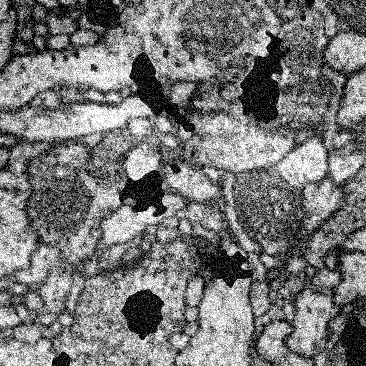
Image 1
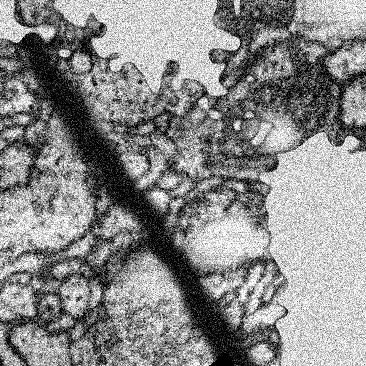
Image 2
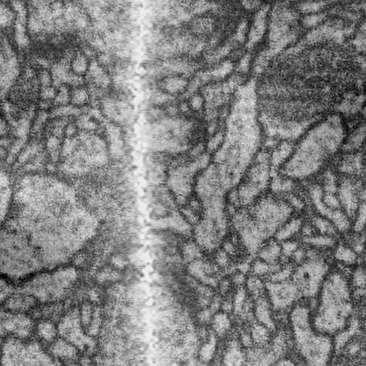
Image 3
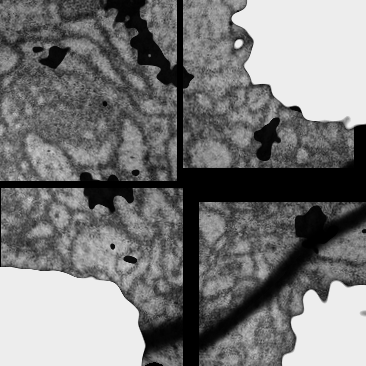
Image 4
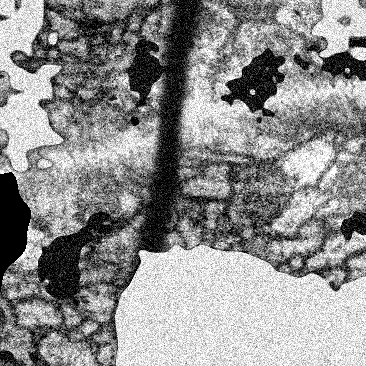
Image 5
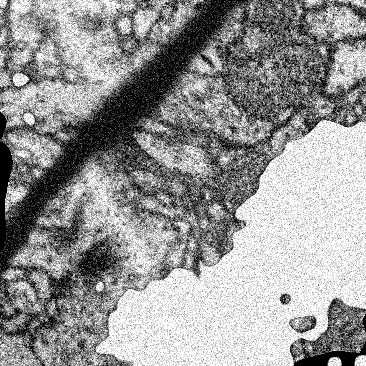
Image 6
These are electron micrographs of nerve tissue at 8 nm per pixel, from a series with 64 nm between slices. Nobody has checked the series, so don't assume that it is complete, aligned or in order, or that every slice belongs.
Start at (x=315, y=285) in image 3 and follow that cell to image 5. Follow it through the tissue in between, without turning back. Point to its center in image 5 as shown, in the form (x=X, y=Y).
(x=339, y=246)

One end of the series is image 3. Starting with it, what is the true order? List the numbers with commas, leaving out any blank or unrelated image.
3, 4, 2, 5, 6, 1

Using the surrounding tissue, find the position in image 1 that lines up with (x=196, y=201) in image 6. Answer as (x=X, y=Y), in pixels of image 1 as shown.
(x=217, y=227)

